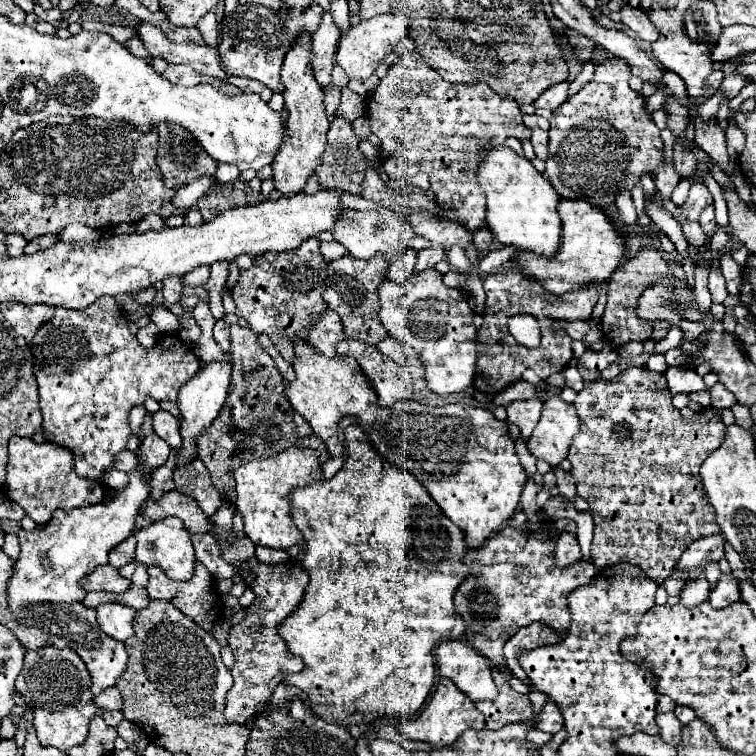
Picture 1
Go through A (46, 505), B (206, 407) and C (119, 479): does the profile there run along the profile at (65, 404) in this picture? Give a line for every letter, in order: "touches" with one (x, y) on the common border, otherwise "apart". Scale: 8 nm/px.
A: touches (72, 462)
B: touches (187, 381)
C: touches (104, 472)

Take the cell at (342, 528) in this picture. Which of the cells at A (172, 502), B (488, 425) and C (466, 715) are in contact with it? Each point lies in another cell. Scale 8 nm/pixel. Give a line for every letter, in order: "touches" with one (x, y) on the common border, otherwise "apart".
A: apart
B: touches (416, 479)
C: touches (427, 699)

